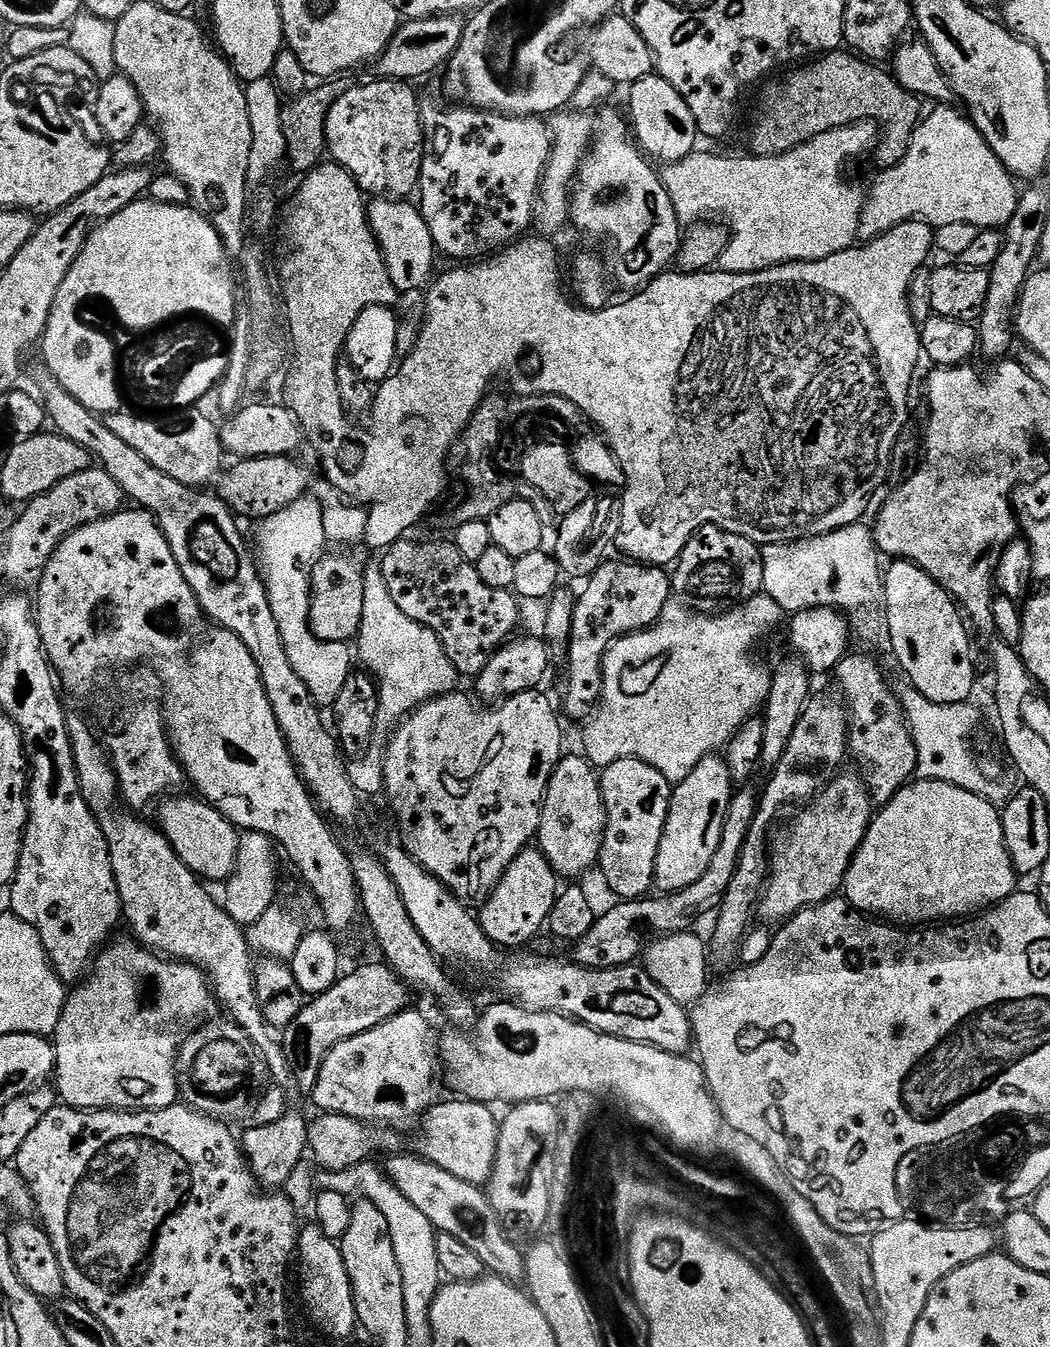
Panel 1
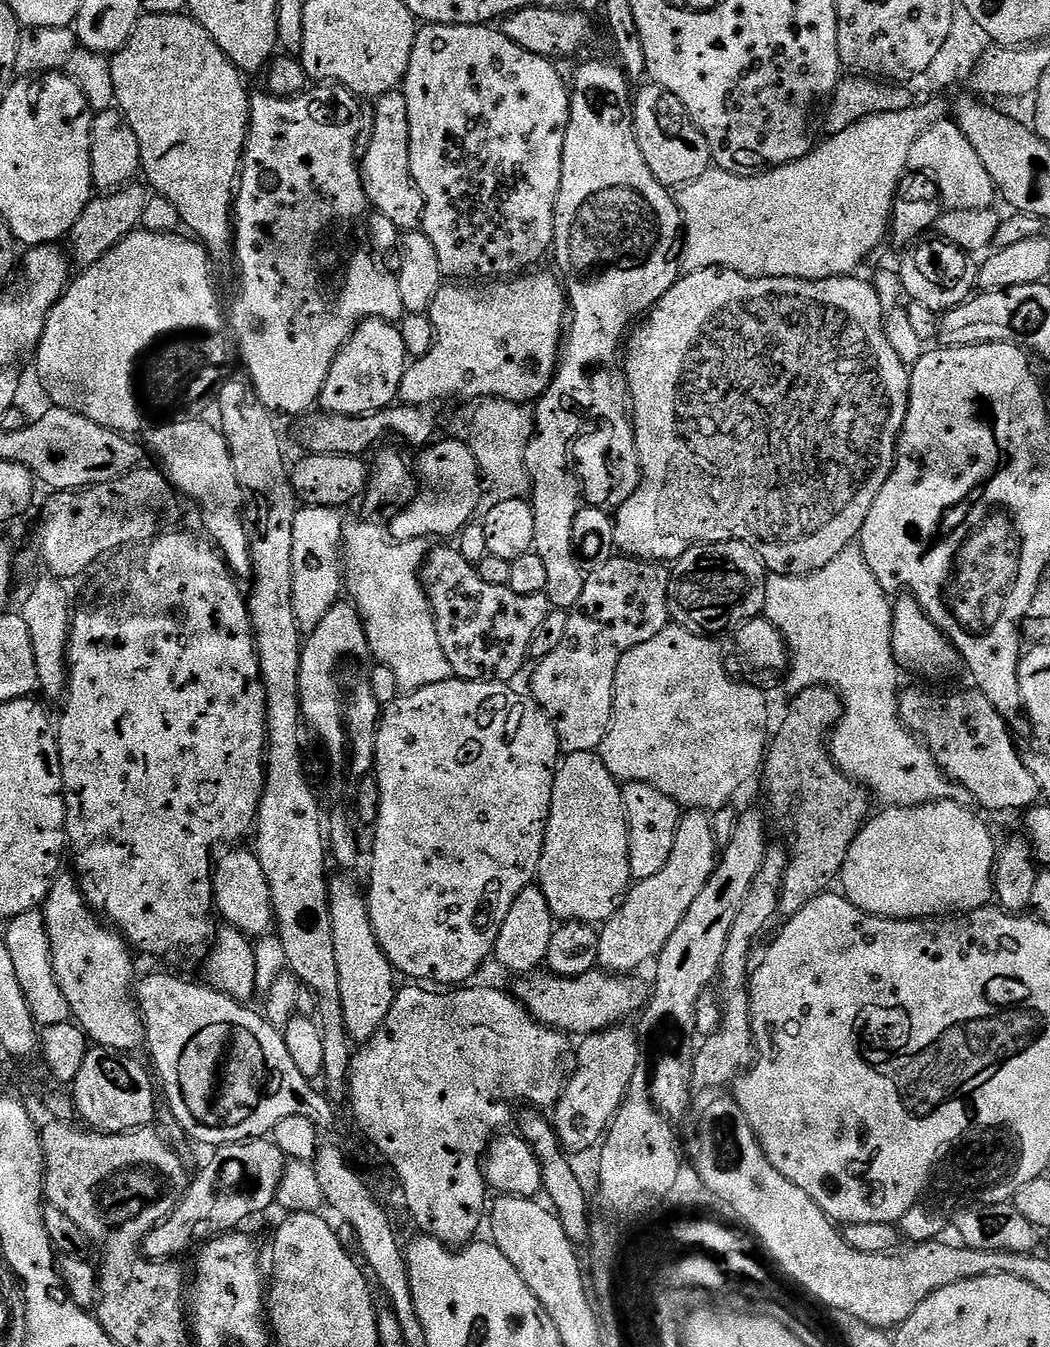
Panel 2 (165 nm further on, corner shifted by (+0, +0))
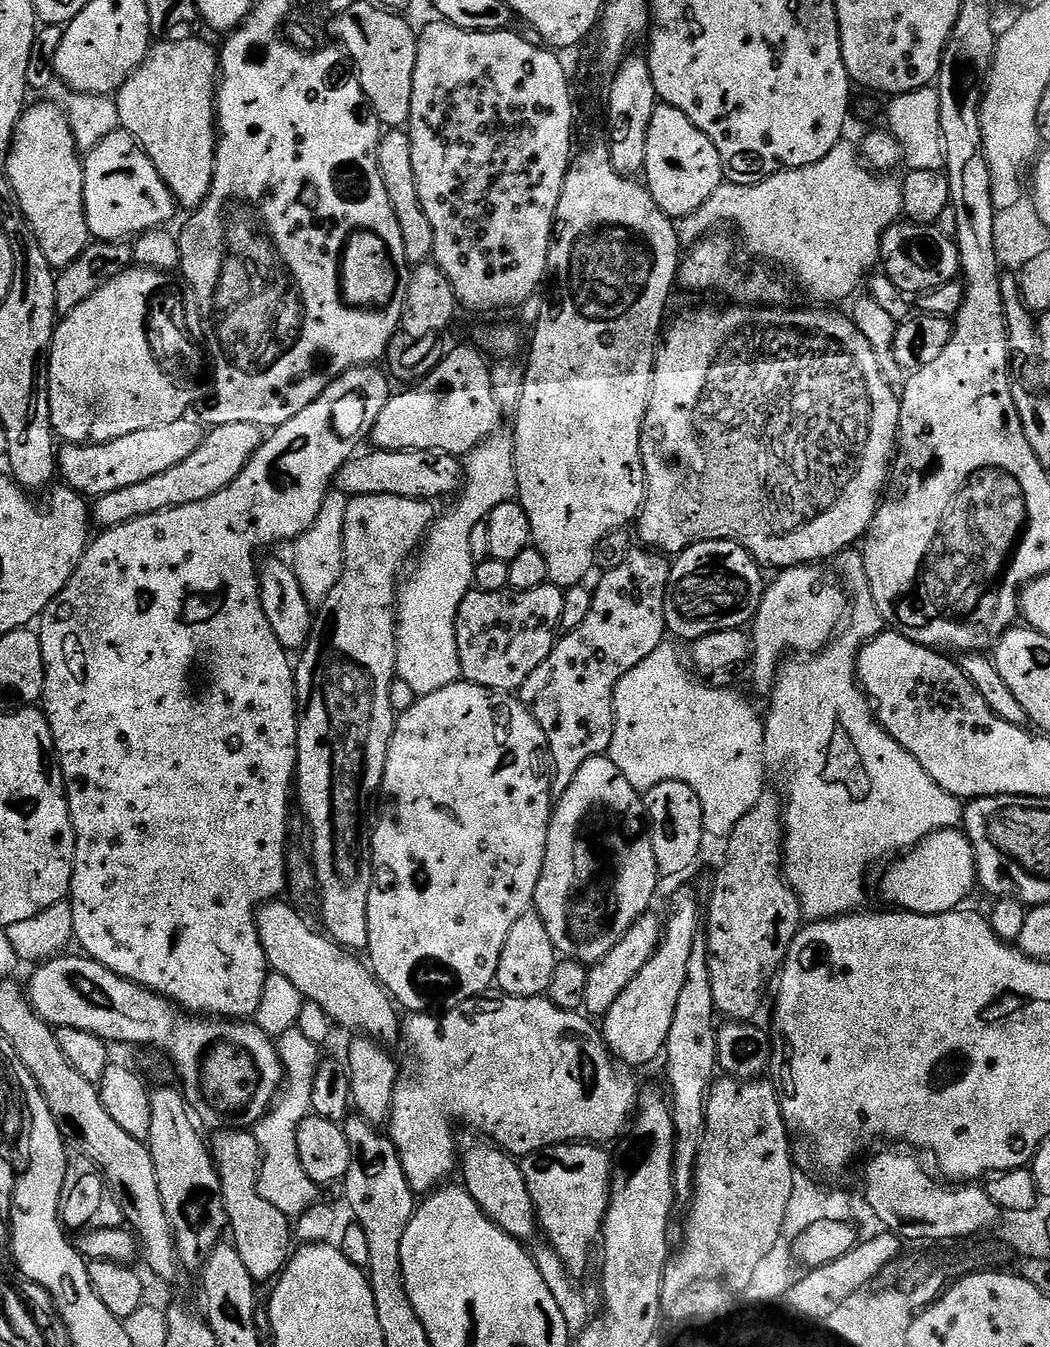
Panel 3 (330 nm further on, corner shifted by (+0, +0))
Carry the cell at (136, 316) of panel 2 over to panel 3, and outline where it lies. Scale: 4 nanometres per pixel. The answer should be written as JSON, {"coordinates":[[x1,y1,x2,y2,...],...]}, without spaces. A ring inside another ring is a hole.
{"coordinates":[[127,268,94,290,94,294,90,294,80,306,63,313,52,332,52,347,48,350,46,361,52,431,61,441,69,444,105,444,114,442,114,438,122,438,122,434,134,434,134,430,162,426,189,415,188,407,194,404,194,399,181,392,180,388,168,386,163,380,159,364,141,332,145,299,164,278,165,273,151,268]]}

